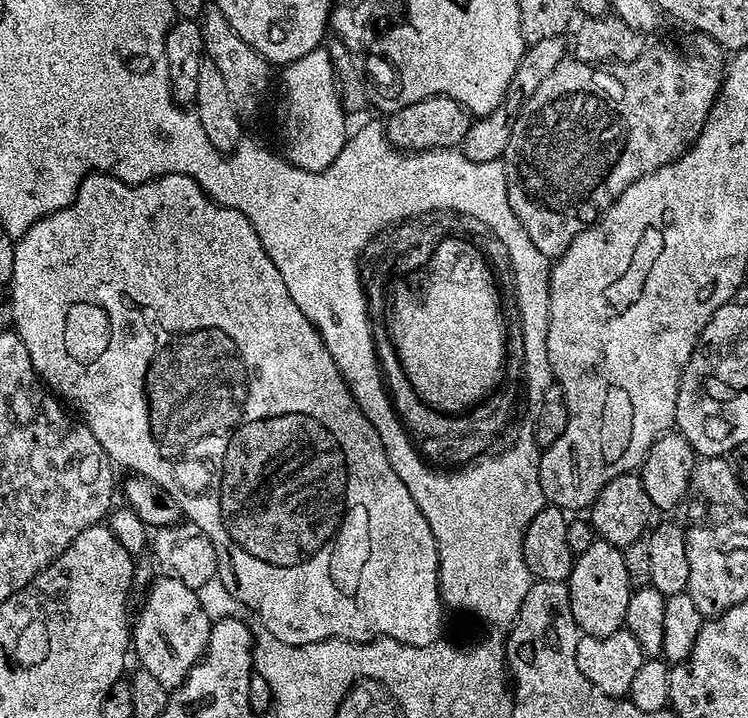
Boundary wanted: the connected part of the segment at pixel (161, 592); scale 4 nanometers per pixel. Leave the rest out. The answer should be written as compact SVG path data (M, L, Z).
M161 575L153 579L147 592L148 597L140 613L137 616L135 613L130 628L130 644L134 656L140 659L139 667L171 690L177 688L203 658L214 621L202 610L196 589L186 586L186 582L178 582L178 578Z

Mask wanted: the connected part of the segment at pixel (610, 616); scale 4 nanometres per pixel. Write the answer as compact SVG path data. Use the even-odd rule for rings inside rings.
M596 538L588 550L573 559L572 573L568 576L566 583L570 594L570 610L574 610L574 622L580 627L583 635L609 636L624 628L626 606L630 602L634 589L632 583L628 581L626 562L621 549Z

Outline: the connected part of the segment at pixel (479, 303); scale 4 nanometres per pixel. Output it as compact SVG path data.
M460 242L440 246L430 266L398 292L392 312L394 348L415 392L428 405L440 412L460 414L475 407L501 383L507 360L507 337L500 307L499 288L486 257Z

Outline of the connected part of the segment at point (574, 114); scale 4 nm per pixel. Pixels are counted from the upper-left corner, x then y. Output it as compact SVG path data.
M696 34L693 37L685 52L675 52L672 48L649 47L638 58L617 63L613 67L616 68L613 72L608 66L597 66L575 58L566 58L558 62L558 66L554 66L546 82L542 82L542 86L538 86L538 90L534 90L534 94L524 101L524 107L516 115L514 130L510 134L510 142L504 151L502 163L506 174L506 194L510 202L510 210L514 210L518 222L522 222L526 234L530 234L530 242L534 242L534 246L538 246L542 254L546 254L549 258L561 256L578 233L595 224L608 211L608 207L624 193L626 186L638 182L638 178L648 176L654 170L678 159L698 138L702 126L708 120L710 110L716 105L720 95L726 71L726 52L714 38L703 34Z

